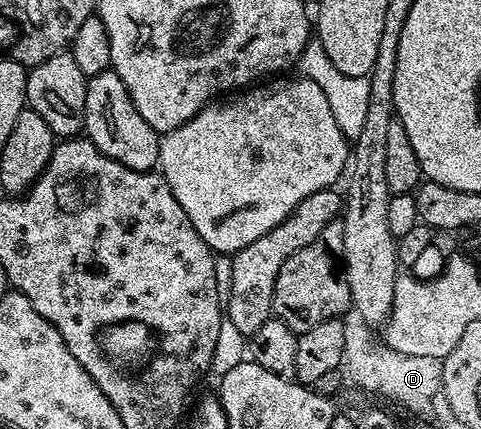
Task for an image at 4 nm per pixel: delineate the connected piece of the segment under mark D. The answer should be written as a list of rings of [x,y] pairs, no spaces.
[[[354,307],[342,317],[344,350],[342,370],[346,378],[369,393],[380,393],[403,405],[419,407],[438,398],[443,384],[442,360],[433,356],[409,356],[395,352],[386,345],[377,345],[371,339],[371,326],[365,323],[361,311]]]

